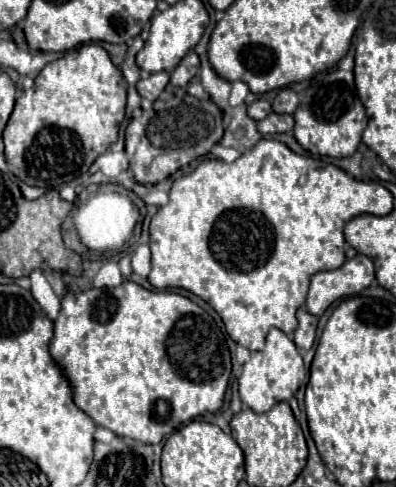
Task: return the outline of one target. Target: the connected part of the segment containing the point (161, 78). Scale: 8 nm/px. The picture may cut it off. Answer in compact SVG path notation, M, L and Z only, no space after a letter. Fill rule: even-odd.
M165 71L149 73L149 75L145 75L145 77L139 79L137 91L139 91L141 97L145 97L149 101L155 101L161 95L161 91L165 89L167 83L169 83L169 73L165 73Z

